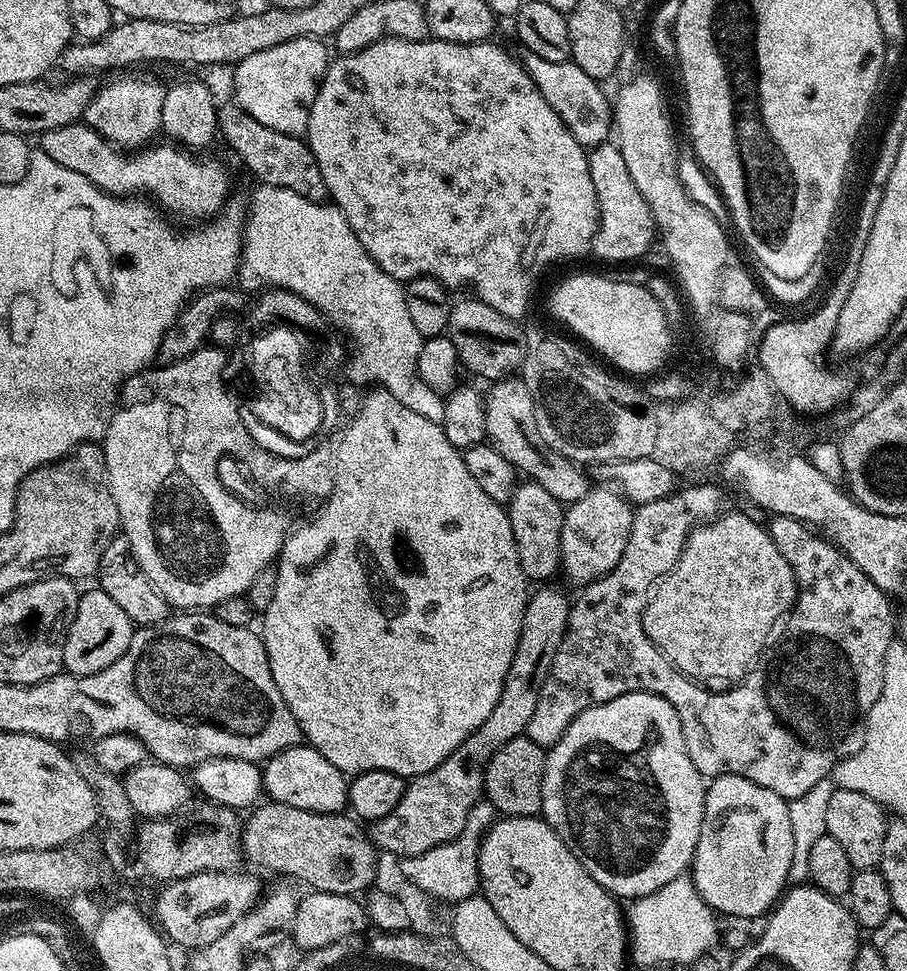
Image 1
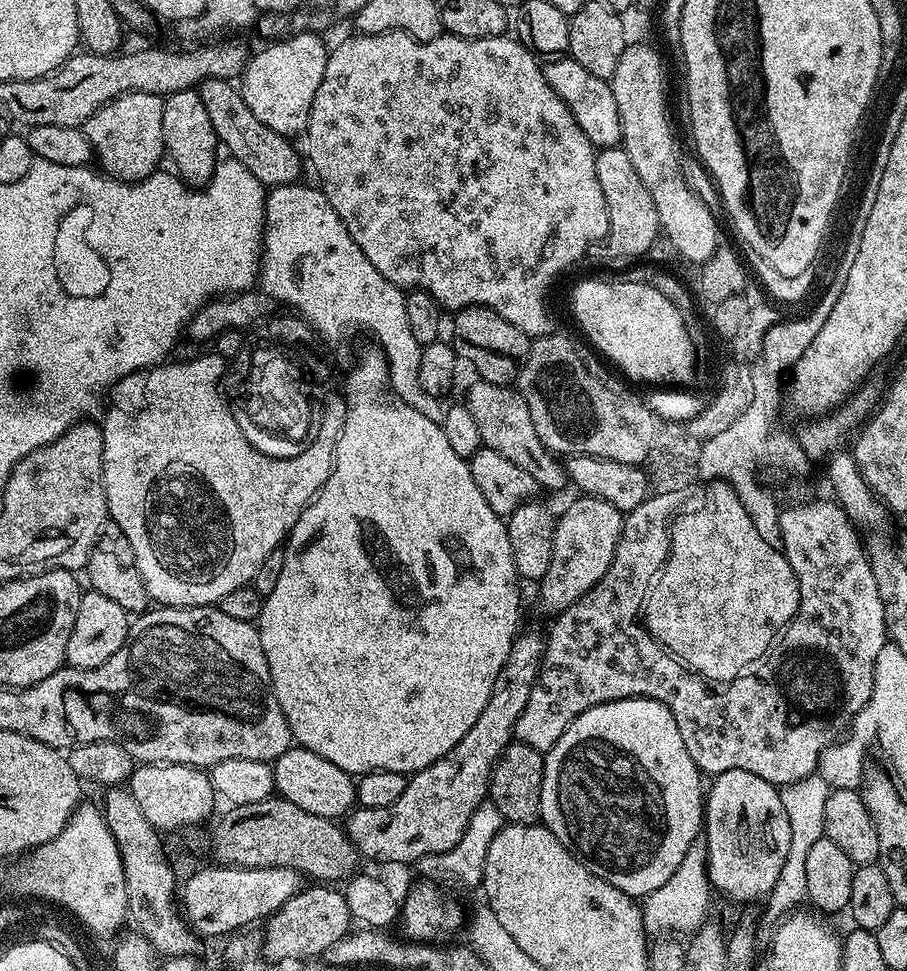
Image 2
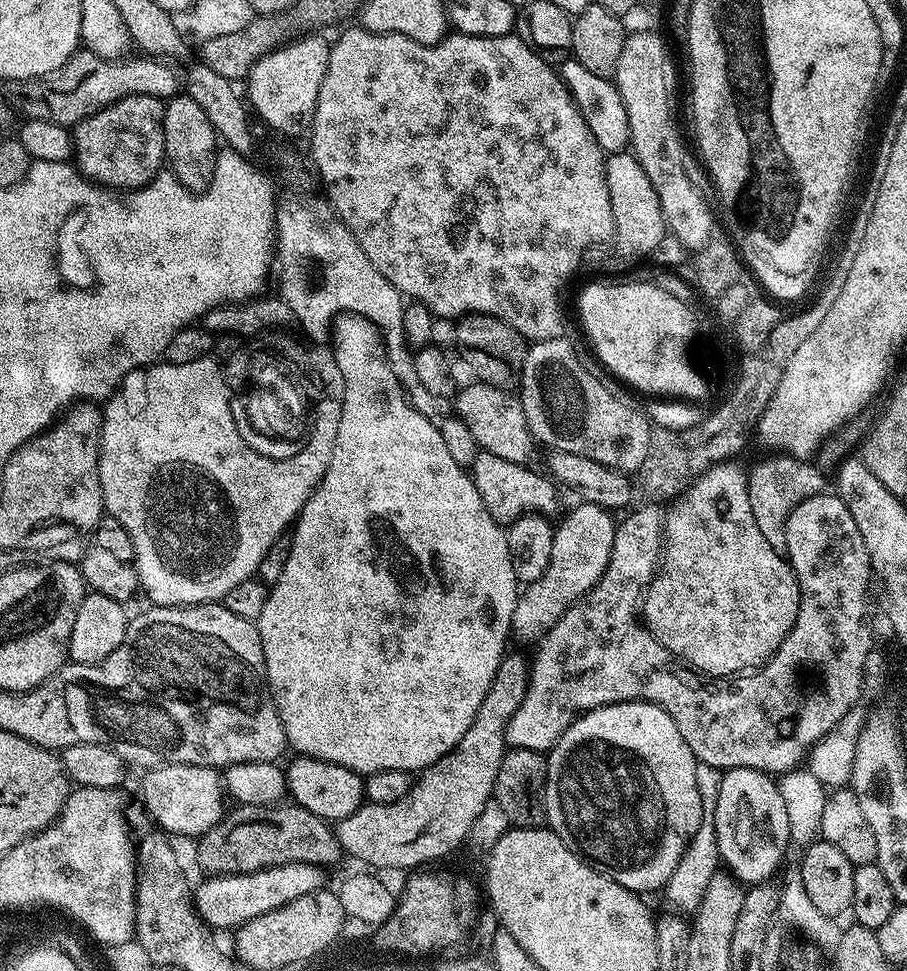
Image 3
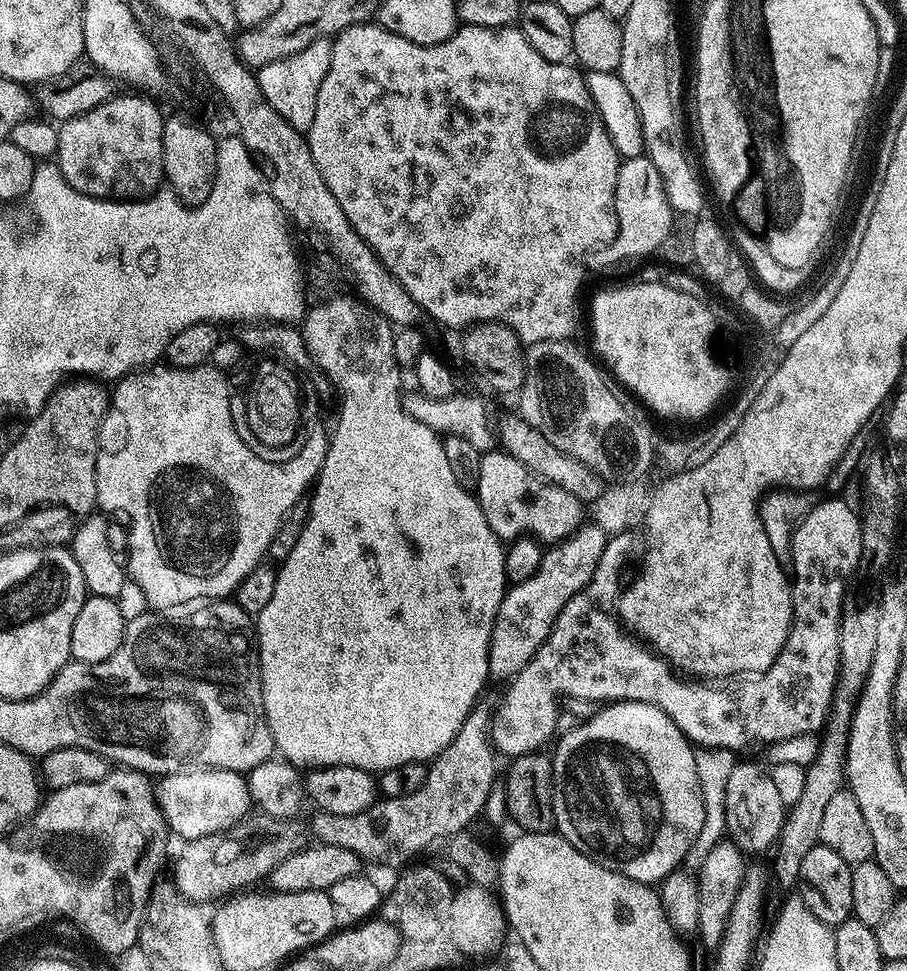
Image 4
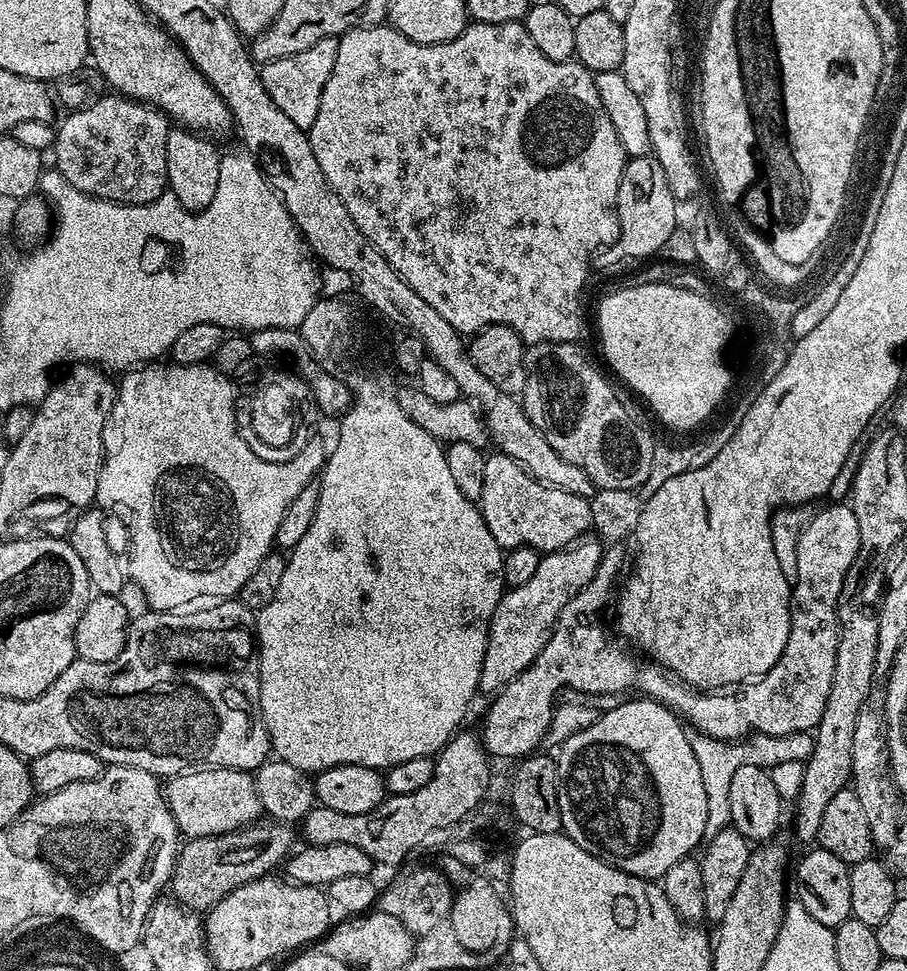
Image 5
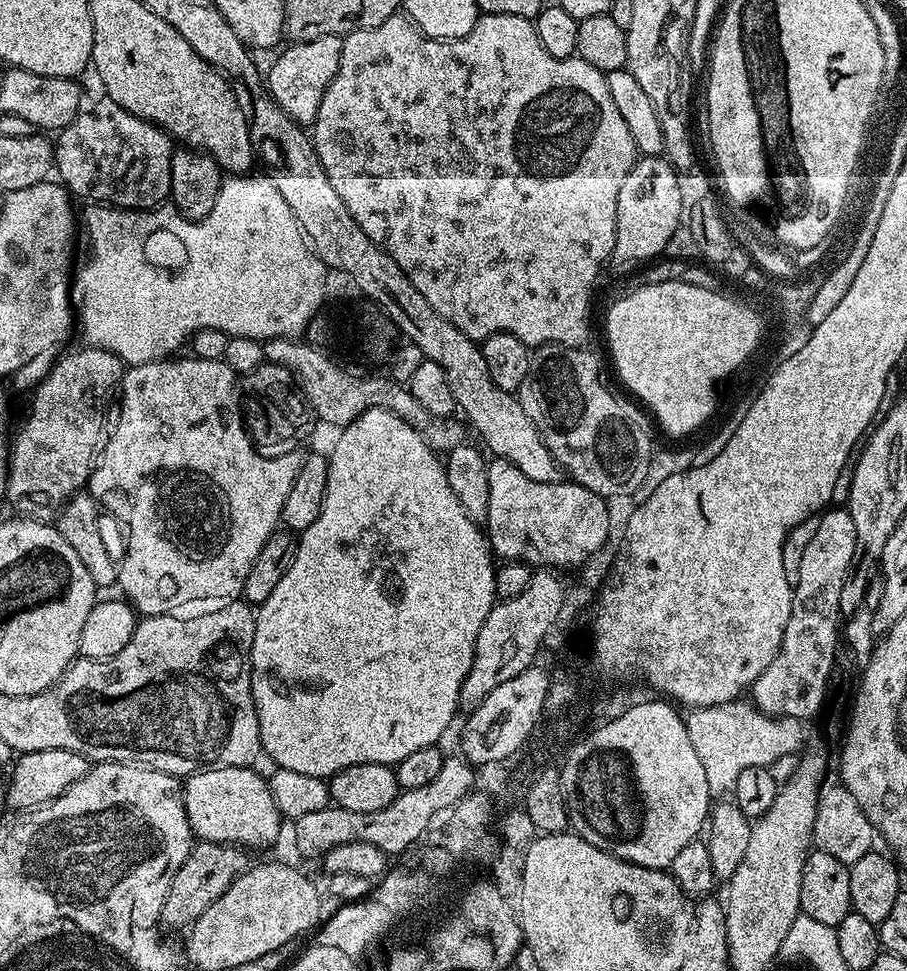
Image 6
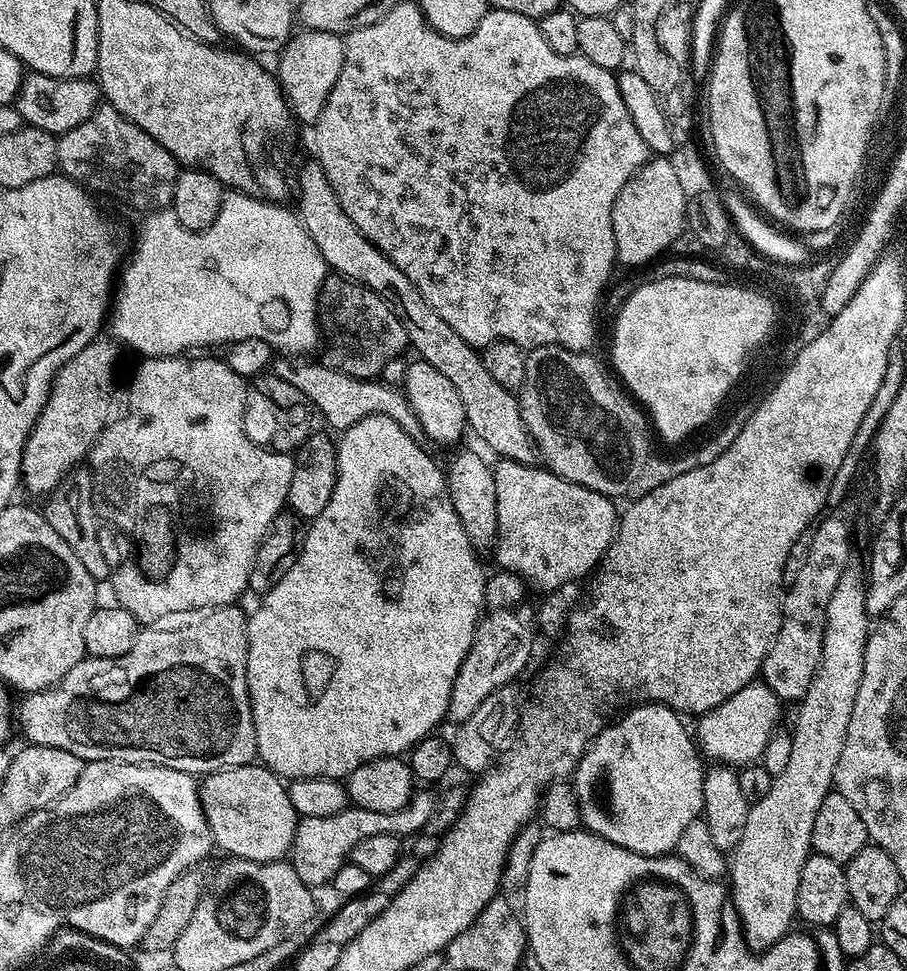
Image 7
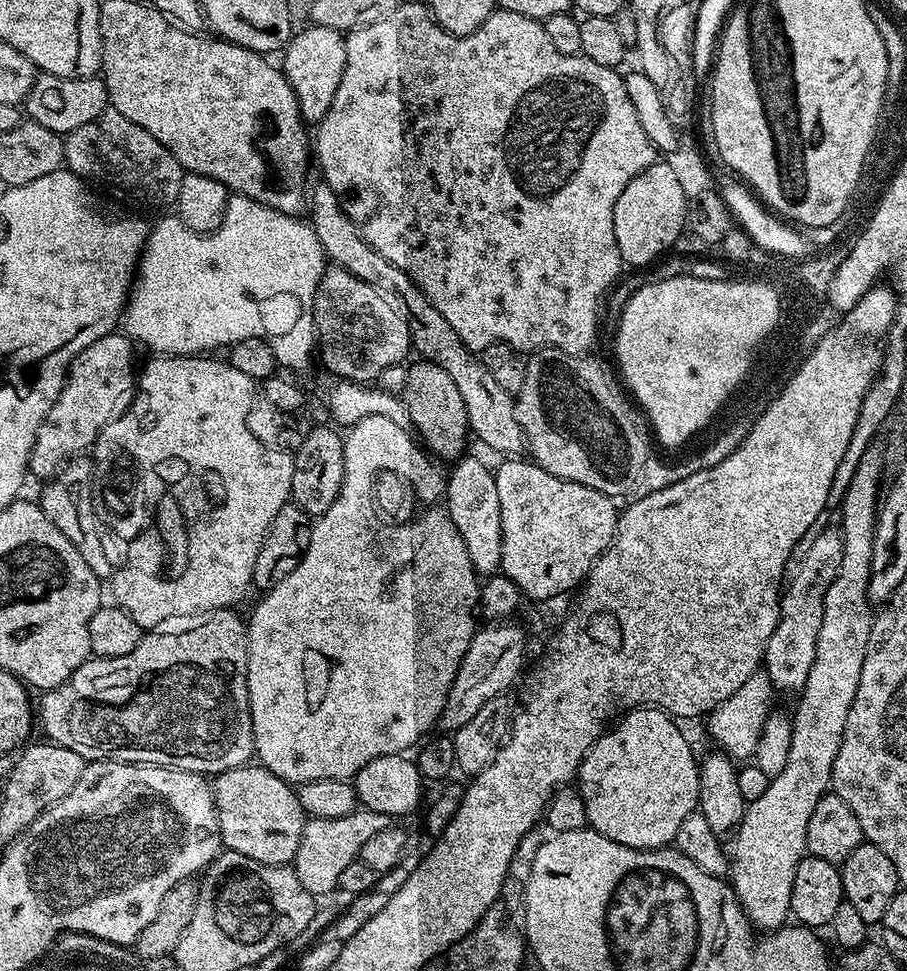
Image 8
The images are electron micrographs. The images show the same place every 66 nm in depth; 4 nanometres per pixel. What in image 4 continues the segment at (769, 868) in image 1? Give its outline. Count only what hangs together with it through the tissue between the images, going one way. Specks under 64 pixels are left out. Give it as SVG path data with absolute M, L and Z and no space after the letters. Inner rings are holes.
M737 763L726 782L726 822L724 827L731 843L741 852L764 852L775 845L784 825L786 806L774 786L771 775L756 764Z

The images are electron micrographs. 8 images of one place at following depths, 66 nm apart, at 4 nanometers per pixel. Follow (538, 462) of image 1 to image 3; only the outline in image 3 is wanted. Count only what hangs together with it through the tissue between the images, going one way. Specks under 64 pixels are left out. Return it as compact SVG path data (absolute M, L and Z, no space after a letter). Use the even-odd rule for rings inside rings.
M471 382L459 389L454 397L455 415L474 434L477 449L504 458L509 462L527 465L532 456L534 437L528 429L526 414L519 399L509 389Z

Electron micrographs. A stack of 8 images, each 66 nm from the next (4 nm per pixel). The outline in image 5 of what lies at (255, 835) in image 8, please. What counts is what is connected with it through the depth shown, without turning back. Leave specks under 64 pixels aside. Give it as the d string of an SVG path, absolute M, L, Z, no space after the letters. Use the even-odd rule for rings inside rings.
M205 768L185 770L179 776L173 776L166 784L168 809L174 814L174 822L180 827L185 837L222 836L239 828L259 821L262 816L260 799L256 793L255 779L247 771L238 768Z

